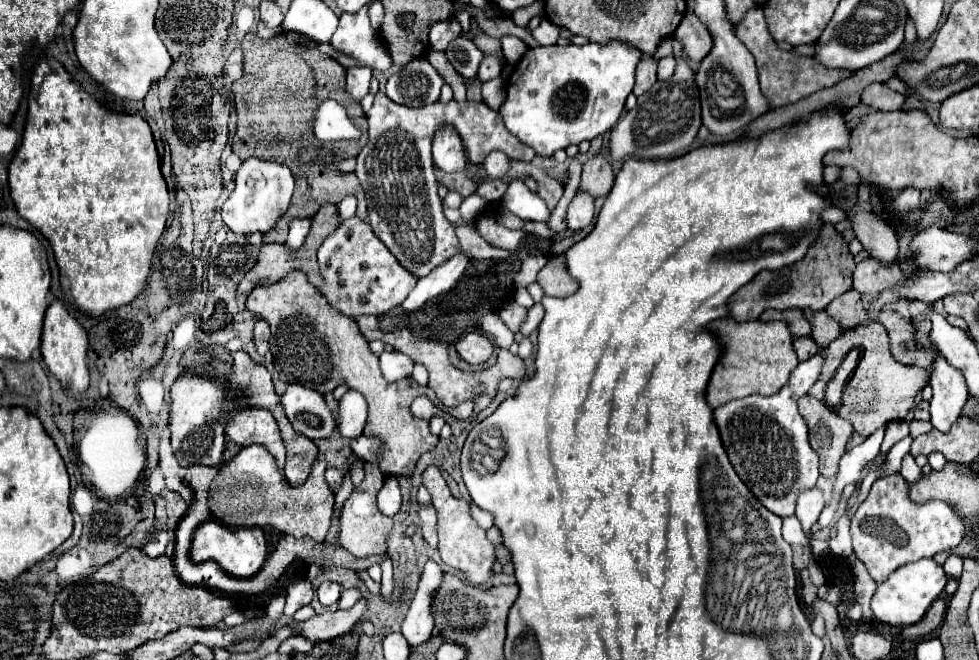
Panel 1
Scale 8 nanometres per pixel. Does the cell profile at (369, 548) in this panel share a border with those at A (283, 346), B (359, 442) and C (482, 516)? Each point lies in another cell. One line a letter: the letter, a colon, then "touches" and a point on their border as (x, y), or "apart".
A: touches (380, 470)
B: touches (371, 462)
C: apart

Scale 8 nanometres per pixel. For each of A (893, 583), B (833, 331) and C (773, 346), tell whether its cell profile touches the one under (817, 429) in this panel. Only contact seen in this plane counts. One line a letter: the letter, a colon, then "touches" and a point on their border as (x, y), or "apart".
A: apart
B: apart
C: apart

